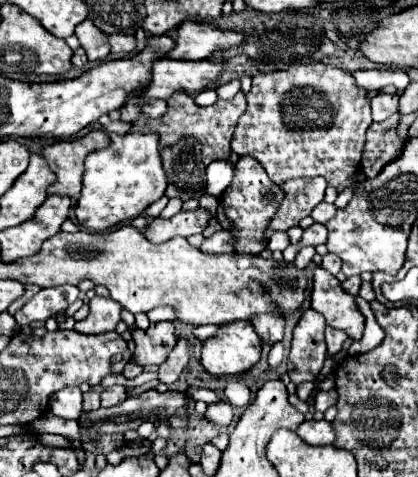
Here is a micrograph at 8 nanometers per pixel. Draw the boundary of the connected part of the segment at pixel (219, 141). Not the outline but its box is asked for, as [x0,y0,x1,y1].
[132,91,246,165]

